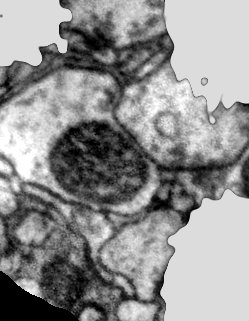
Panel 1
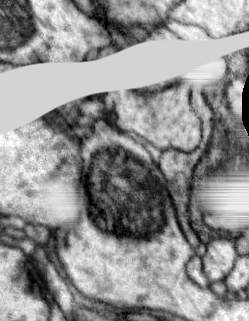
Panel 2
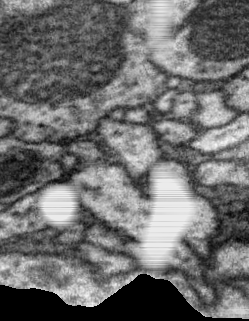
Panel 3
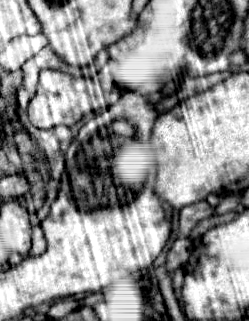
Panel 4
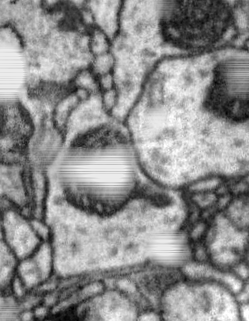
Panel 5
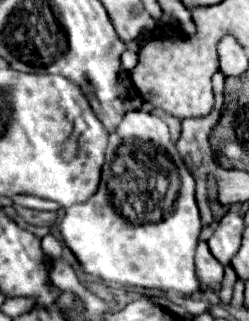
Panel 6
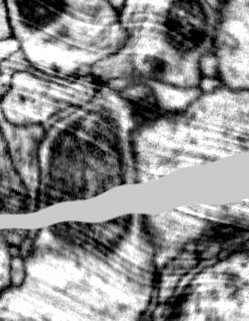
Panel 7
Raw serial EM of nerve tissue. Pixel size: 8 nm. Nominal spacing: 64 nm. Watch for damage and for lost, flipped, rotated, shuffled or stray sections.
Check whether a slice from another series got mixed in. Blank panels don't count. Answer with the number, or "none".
3

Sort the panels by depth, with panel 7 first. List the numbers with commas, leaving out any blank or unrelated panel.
7, 4, 2, 1, 6, 5

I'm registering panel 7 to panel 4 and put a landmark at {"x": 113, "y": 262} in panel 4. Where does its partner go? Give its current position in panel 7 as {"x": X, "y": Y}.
{"x": 95, "y": 318}

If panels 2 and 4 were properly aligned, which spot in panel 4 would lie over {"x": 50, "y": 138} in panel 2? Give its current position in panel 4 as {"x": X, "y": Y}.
{"x": 179, "y": 109}

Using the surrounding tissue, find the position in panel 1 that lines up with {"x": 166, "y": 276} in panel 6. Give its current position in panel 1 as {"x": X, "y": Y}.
{"x": 8, "y": 118}

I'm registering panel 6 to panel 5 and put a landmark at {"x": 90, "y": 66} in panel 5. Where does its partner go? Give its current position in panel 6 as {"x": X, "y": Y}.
{"x": 143, "y": 79}

